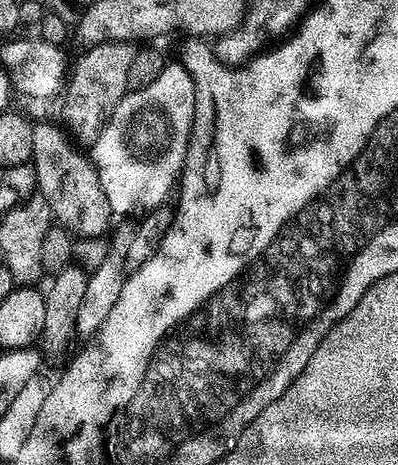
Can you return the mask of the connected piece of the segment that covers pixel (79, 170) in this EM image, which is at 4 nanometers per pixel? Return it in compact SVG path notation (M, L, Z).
M35 125L31 161L38 192L51 208L52 218L62 228L79 238L99 237L110 227L113 214L99 182L99 170L90 156L71 142L70 135L61 126Z

